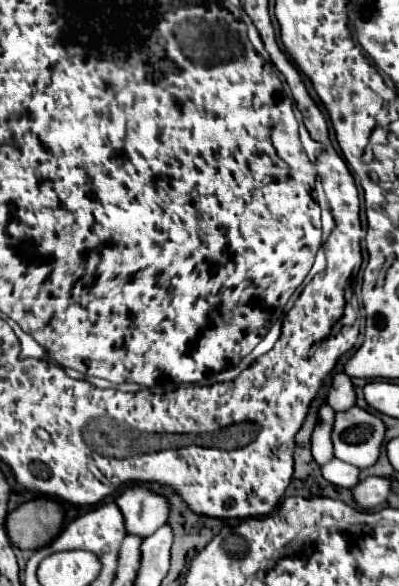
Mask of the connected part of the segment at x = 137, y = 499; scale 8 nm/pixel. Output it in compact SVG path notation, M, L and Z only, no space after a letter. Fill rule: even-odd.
M133 486L127 488L115 504L119 506L123 518L125 518L125 530L127 534L147 538L157 528L161 528L169 518L169 504L163 496L153 494L147 488Z

